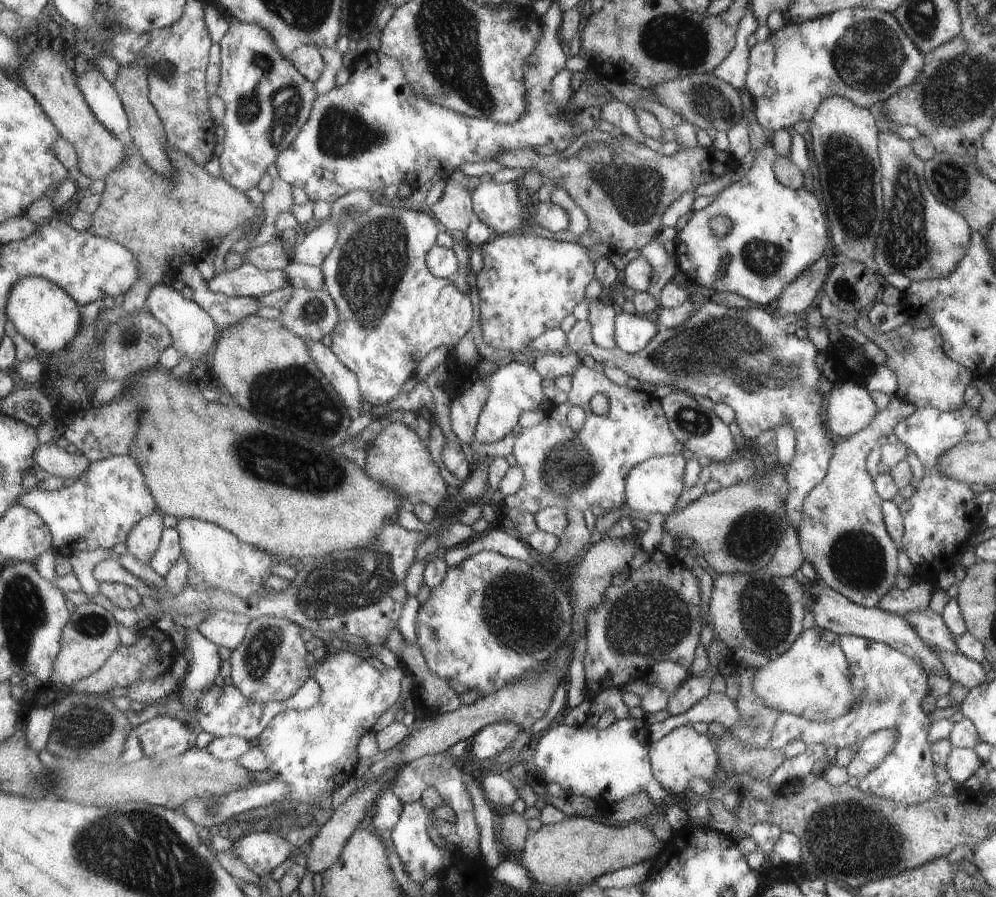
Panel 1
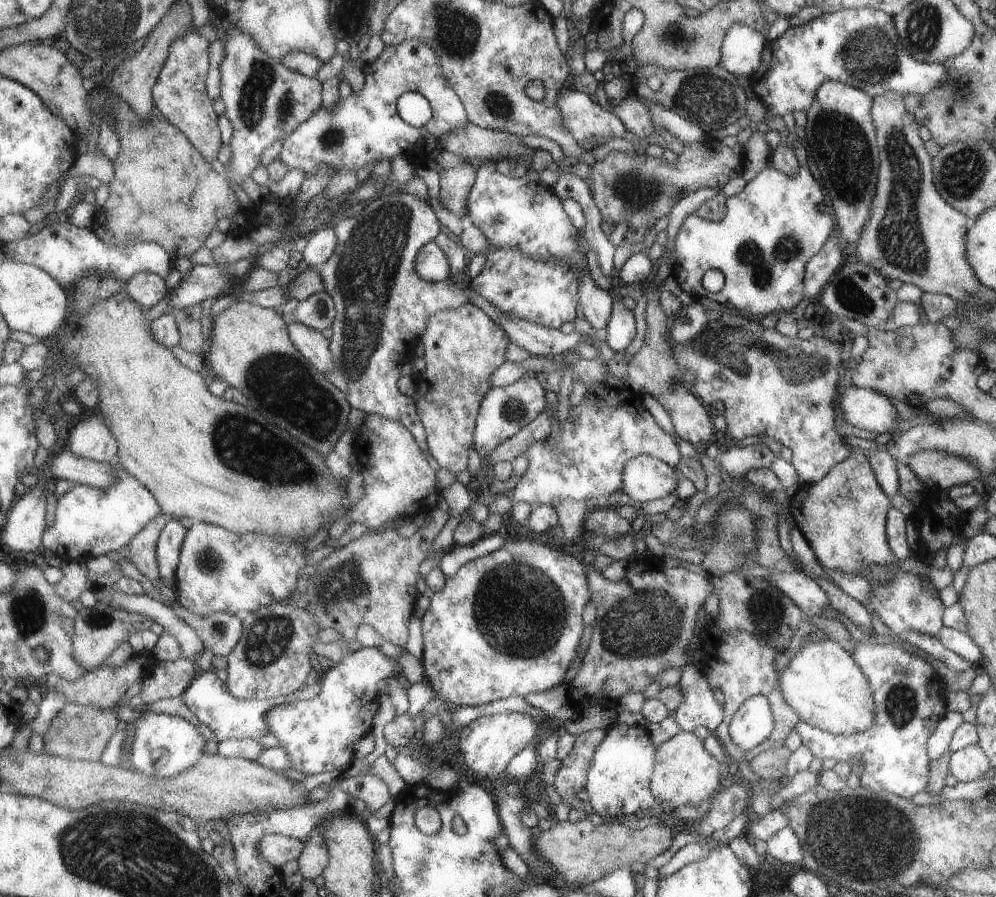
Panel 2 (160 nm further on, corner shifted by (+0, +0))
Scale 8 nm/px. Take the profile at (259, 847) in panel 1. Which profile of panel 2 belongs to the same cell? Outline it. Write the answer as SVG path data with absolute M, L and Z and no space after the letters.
M279 833L267 834L259 842L259 854L277 868L282 868L291 860L298 860L304 849L304 840Z

